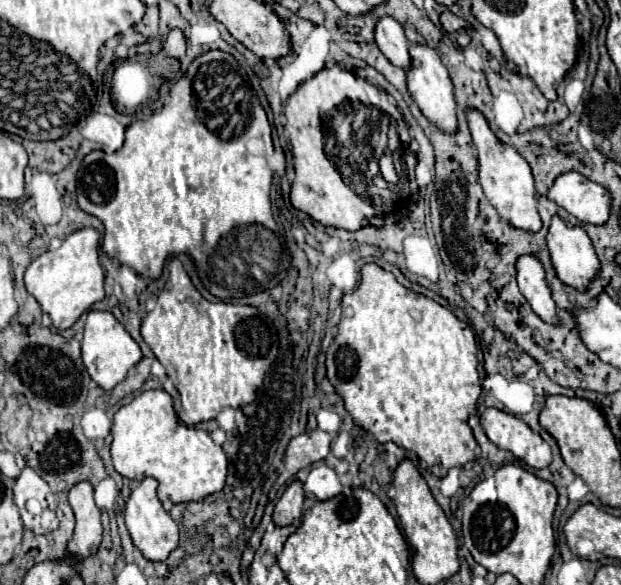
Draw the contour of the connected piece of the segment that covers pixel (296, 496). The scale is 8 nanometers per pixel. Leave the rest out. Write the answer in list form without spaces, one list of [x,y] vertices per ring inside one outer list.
[[[294,481],[286,491],[284,495],[280,497],[280,501],[276,503],[276,509],[274,509],[274,523],[284,527],[284,525],[290,525],[294,519],[300,519],[302,517],[302,511],[304,511],[304,489],[302,489],[302,483],[300,481]]]

